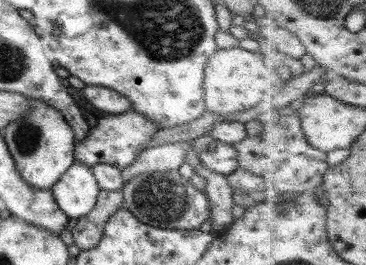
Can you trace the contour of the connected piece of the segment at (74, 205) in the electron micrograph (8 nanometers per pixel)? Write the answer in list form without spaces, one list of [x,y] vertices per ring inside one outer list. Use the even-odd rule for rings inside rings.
[[[73,162],[50,191],[60,212],[73,222],[84,218],[94,208],[101,190],[90,172],[90,167]]]

